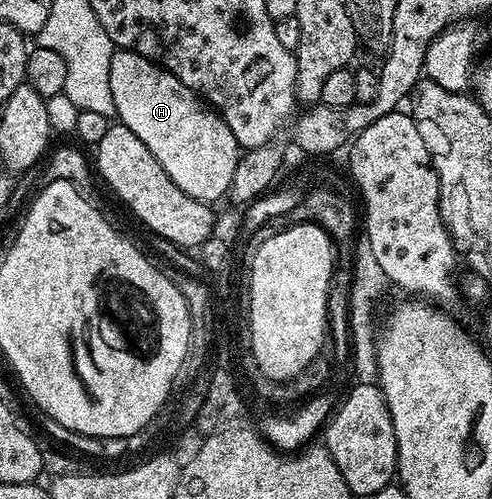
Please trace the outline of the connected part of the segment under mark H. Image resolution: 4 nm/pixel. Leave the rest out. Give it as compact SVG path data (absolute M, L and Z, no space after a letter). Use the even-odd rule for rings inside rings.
M115 52L112 67L110 68L110 82L112 83L112 99L116 103L117 120L126 125L128 131L132 131L132 135L136 135L136 139L140 139L140 143L144 143L144 147L148 147L148 151L152 151L152 155L156 155L156 163L160 163L160 167L164 167L164 171L168 171L168 179L172 179L172 183L176 183L176 187L180 187L180 191L184 191L184 195L188 195L196 201L215 203L214 201L220 200L221 197L225 198L229 194L232 175L236 175L236 163L240 156L240 146L236 135L232 135L232 131L224 123L224 119L218 116L213 108L207 107L197 93L193 93L191 89L184 87L184 83L180 83L180 79L176 79L176 75L172 75L167 69L162 68L161 64L149 61L139 53Z

